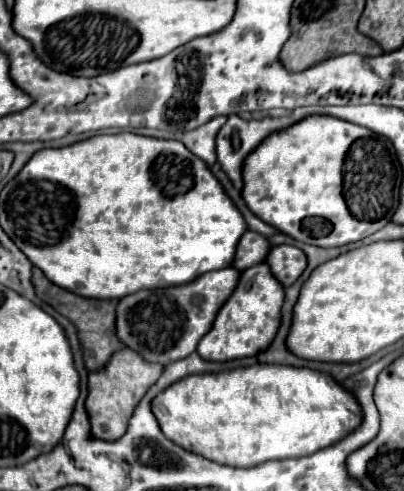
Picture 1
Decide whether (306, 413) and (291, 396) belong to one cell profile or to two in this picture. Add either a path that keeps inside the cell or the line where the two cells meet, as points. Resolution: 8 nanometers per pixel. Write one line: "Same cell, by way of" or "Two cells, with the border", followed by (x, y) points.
Same cell, by way of (301, 405)

